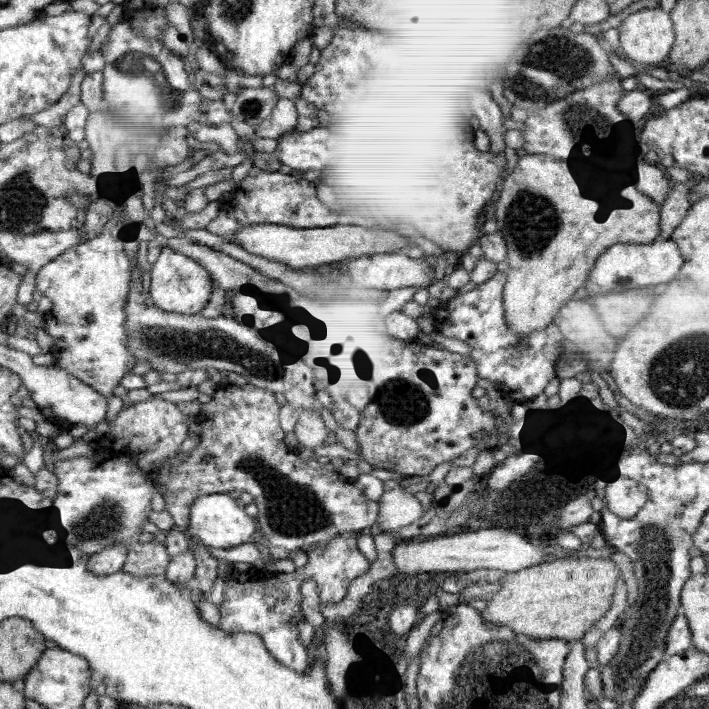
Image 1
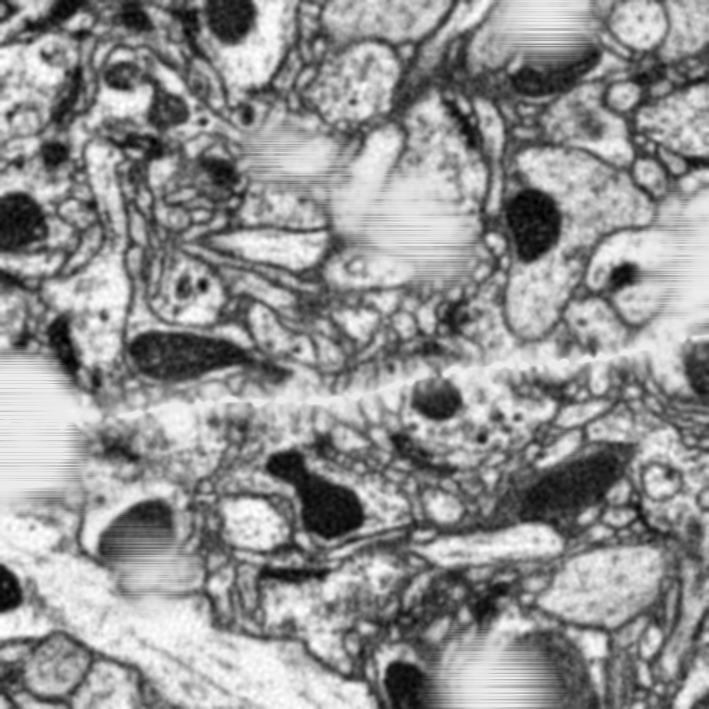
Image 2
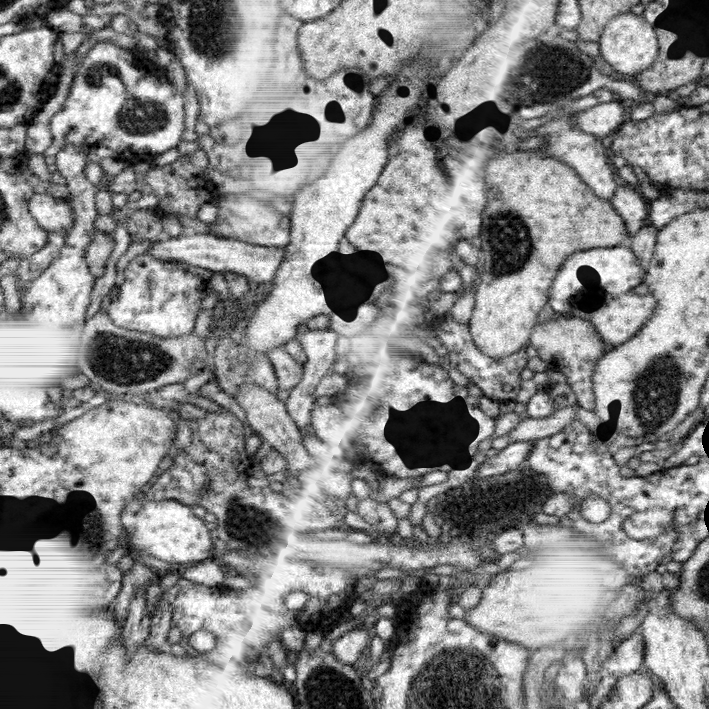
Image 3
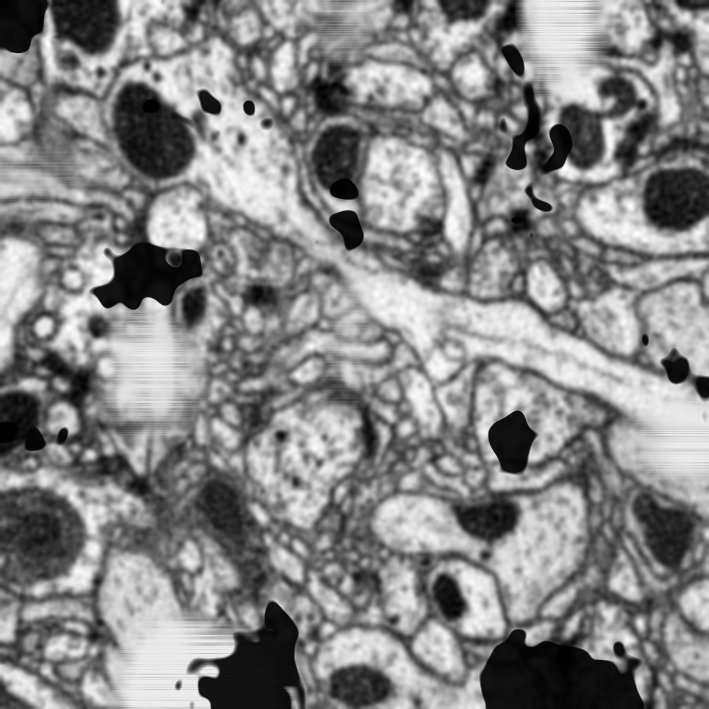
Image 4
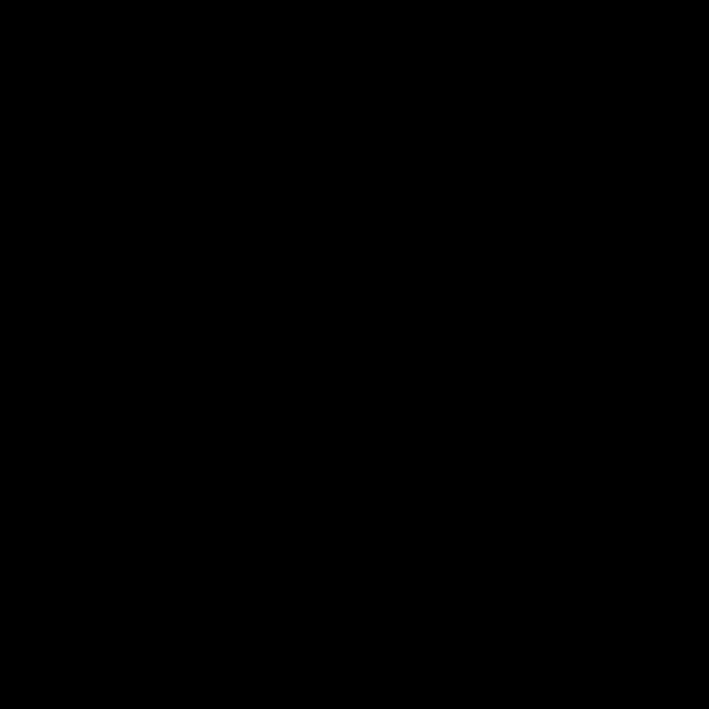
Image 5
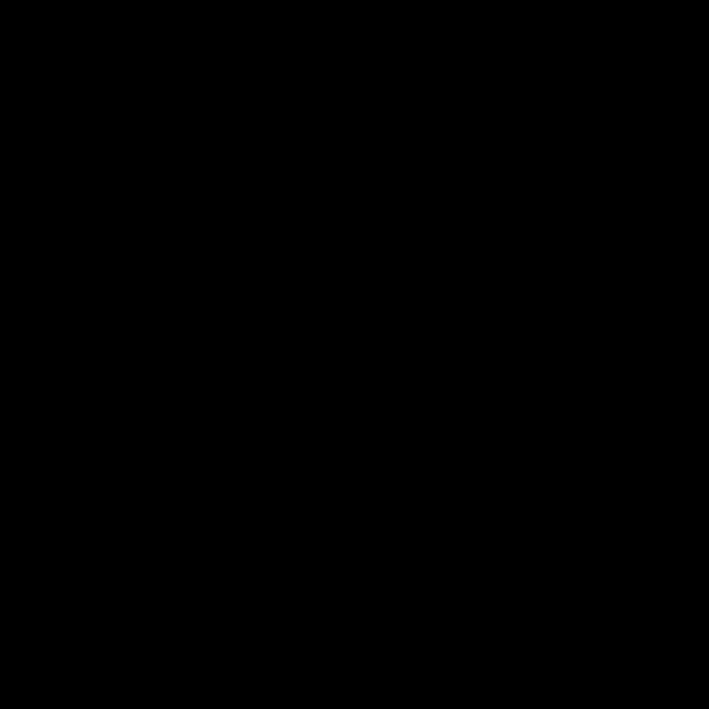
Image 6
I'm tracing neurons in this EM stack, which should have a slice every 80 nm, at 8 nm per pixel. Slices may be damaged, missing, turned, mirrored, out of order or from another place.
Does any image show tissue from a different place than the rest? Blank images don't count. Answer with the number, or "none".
none

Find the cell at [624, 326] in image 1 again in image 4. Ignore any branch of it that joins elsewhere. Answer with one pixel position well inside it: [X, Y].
[435, 648]

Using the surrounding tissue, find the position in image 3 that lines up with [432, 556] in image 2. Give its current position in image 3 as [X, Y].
[359, 560]

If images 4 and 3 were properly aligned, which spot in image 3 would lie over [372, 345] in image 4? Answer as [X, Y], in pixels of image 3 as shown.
[312, 355]

